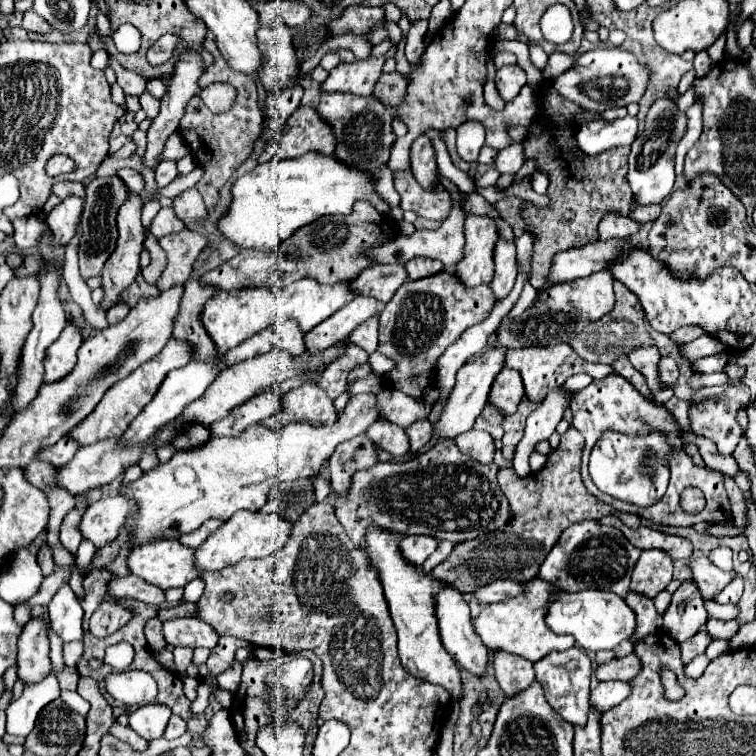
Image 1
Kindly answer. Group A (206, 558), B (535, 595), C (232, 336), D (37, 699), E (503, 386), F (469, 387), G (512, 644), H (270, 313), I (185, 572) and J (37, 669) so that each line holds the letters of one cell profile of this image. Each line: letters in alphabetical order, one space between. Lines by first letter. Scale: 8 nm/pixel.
A
B G
C H
D
E
F
I
J

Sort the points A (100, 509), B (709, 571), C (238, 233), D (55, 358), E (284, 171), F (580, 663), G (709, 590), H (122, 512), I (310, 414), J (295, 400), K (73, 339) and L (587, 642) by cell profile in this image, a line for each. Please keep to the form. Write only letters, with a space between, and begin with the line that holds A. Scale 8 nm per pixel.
A H
B G
C E
D K
F
I J
L

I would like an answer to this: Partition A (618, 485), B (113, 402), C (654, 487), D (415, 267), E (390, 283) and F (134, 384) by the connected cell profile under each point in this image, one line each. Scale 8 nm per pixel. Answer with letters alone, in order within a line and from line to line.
A C
B F
D
E

